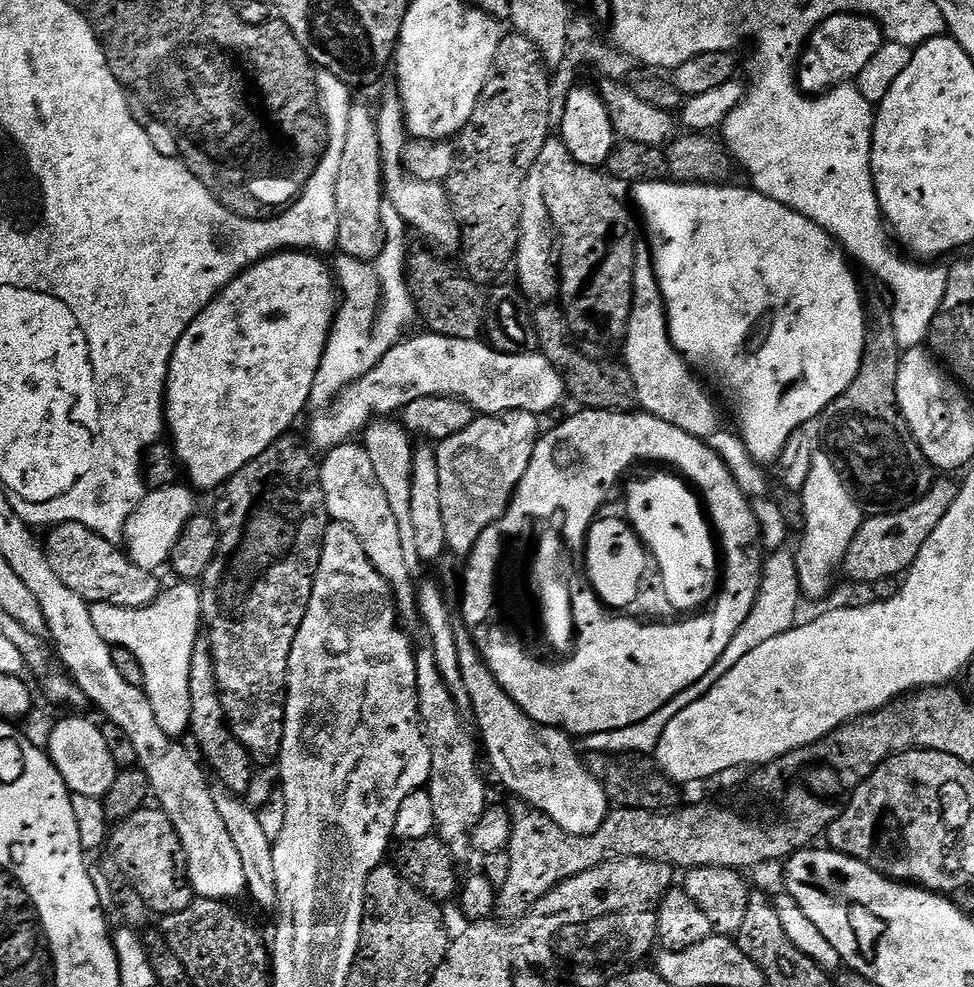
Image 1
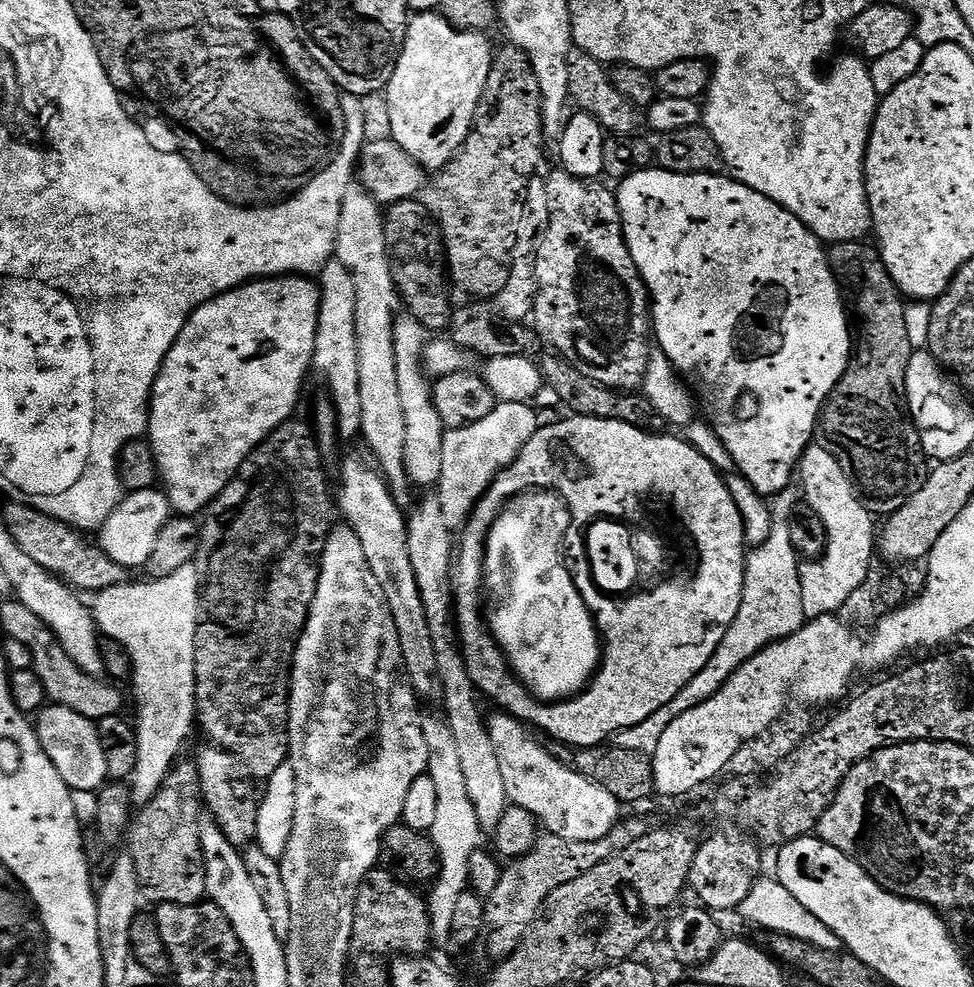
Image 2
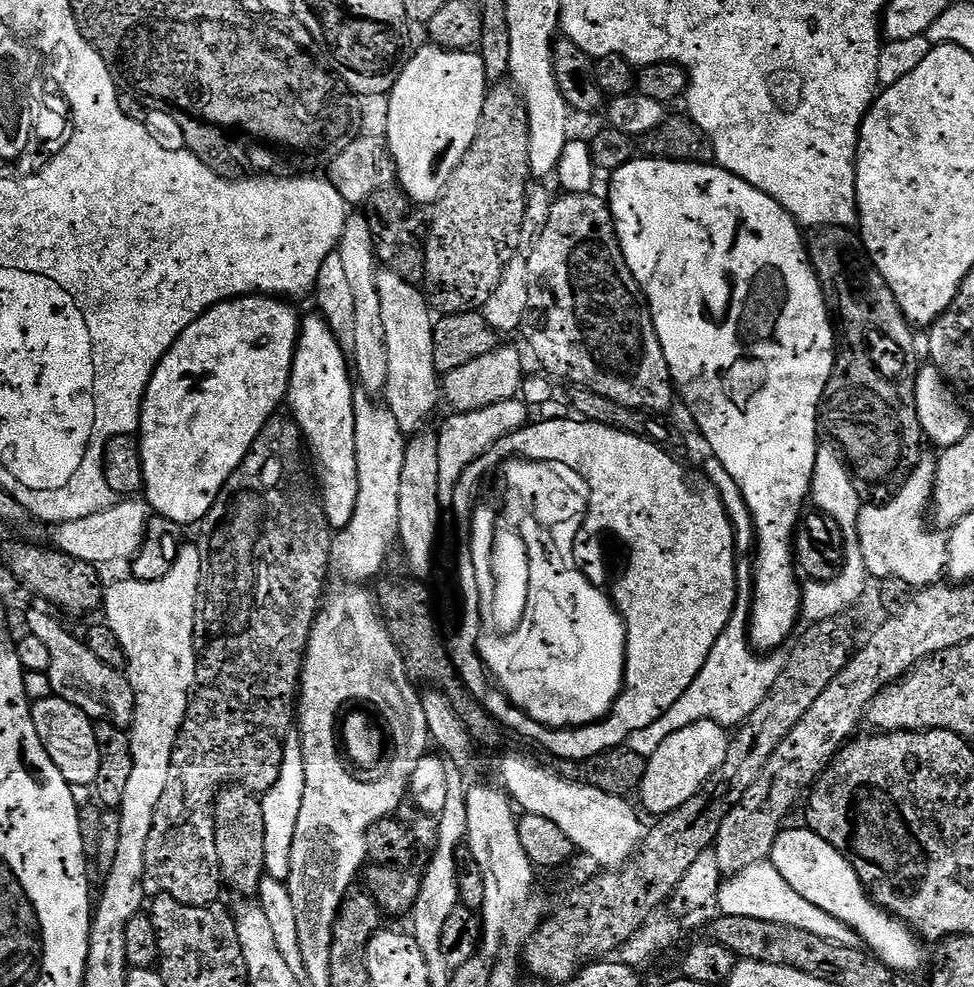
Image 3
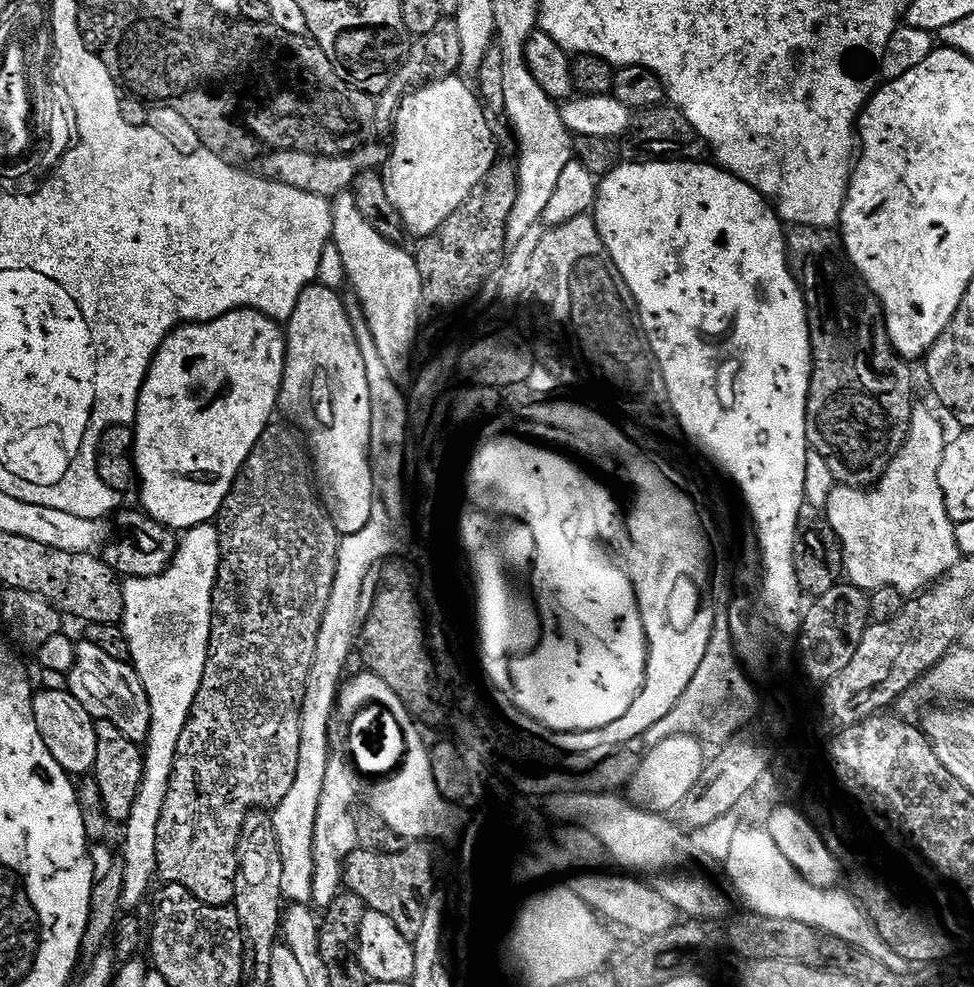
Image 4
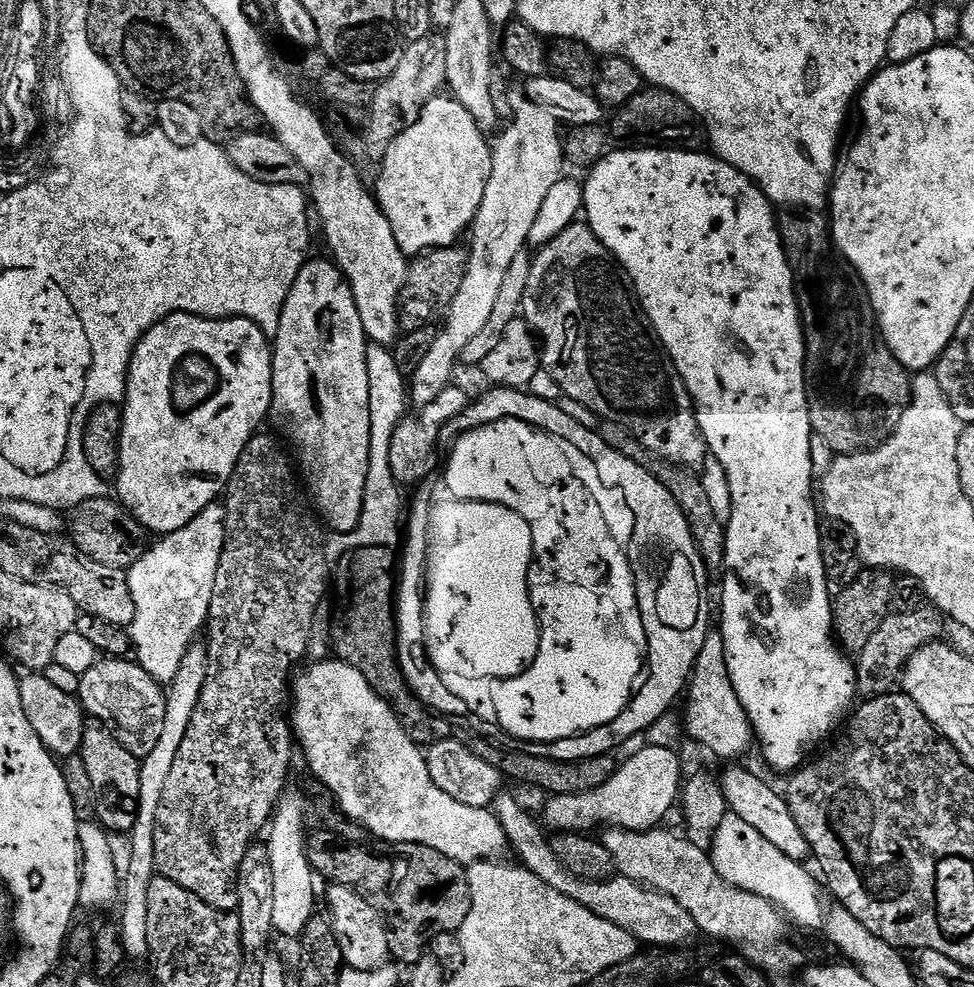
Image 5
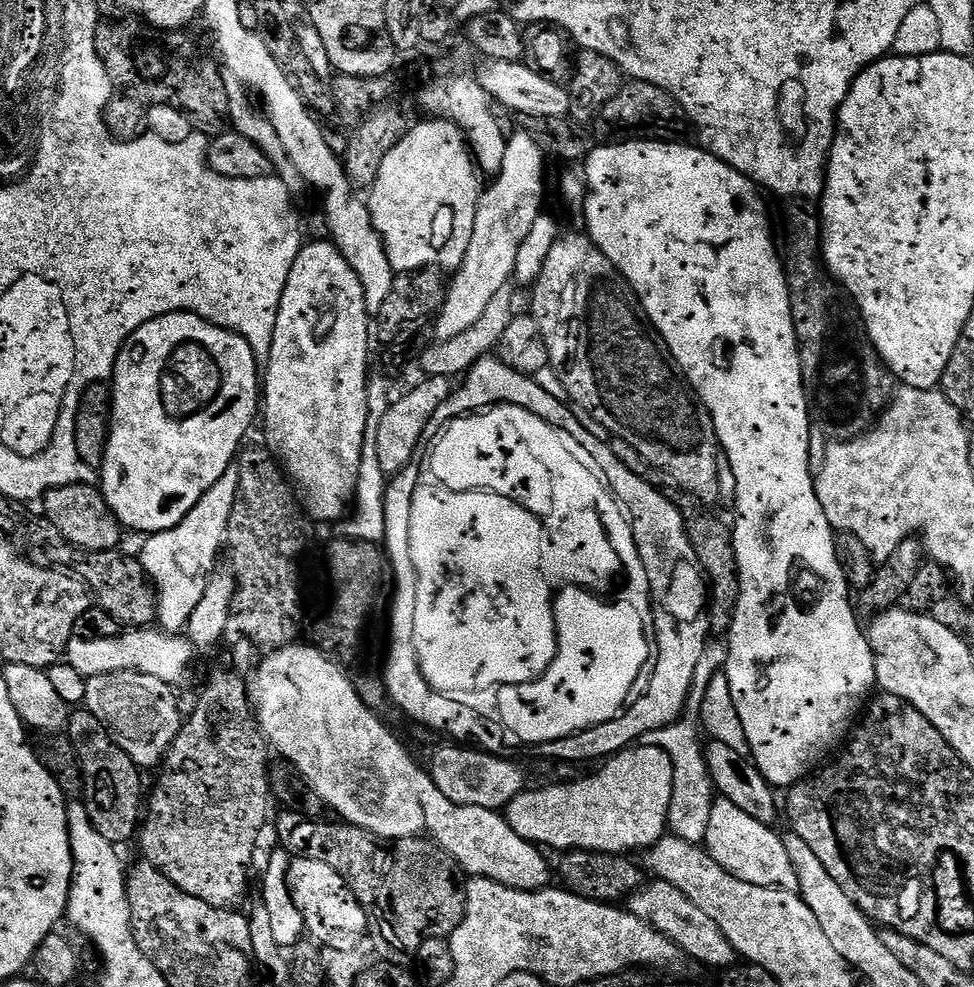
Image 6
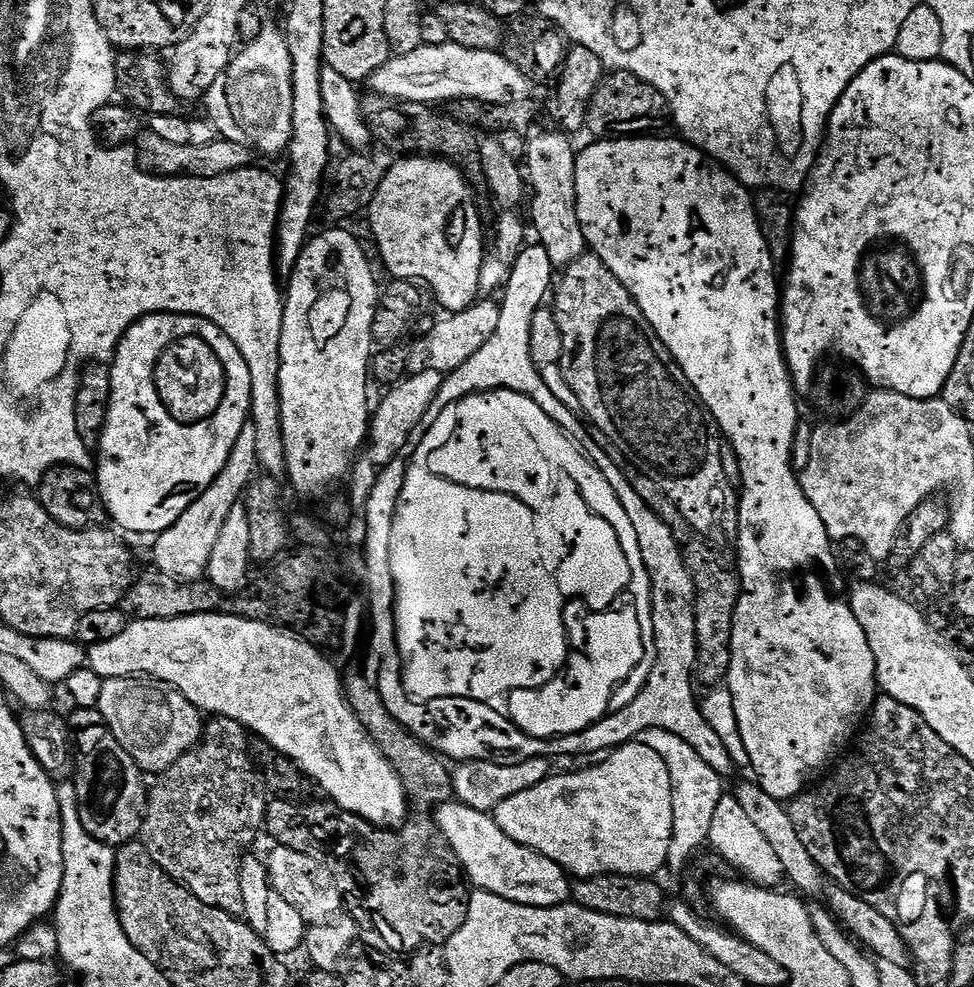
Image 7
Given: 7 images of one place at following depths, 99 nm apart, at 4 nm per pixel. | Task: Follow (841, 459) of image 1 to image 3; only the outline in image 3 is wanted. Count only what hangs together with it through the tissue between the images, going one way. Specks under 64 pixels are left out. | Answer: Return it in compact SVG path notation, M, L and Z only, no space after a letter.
M813 228L807 233L806 243L816 277L824 288L828 310L834 317L838 337L834 370L820 402L818 432L826 447L842 458L846 470L857 483L856 493L861 501L883 502L891 498L897 486L903 484L922 455L922 433L916 409L918 353L914 328L902 314L898 298L894 298L890 286L886 286L886 278L877 275L874 280L872 261L864 251L864 242L852 228Z

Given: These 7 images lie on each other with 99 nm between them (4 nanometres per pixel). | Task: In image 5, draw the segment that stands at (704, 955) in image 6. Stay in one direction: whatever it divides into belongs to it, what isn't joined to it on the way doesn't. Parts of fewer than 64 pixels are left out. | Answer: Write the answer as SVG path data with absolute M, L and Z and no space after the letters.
M507 790L501 791L493 799L490 810L506 834L508 848L516 851L515 859L526 870L530 870L534 878L542 878L546 886L551 886L558 890L558 894L586 906L586 910L598 914L598 918L606 918L606 922L614 922L614 926L622 926L622 930L634 934L634 938L640 941L641 945L678 948L687 945L686 942L692 935L697 935L694 918L690 918L690 914L686 914L686 910L682 910L682 906L678 906L674 898L654 888L647 888L644 884L628 880L622 875L602 882L590 882L567 872L562 861L558 859L558 854L554 854L549 833L541 827L538 820L536 825L535 818Z

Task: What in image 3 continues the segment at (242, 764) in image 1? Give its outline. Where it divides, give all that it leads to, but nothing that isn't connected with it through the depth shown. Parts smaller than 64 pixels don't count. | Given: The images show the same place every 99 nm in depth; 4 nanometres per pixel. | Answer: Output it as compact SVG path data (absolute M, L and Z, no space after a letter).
M229 784L221 788L216 795L216 845L218 846L218 858L220 859L220 870L225 881L228 880L244 892L245 897L252 898L260 891L260 881L266 875L264 863L266 862L266 822L262 818L261 797L251 792L243 784Z

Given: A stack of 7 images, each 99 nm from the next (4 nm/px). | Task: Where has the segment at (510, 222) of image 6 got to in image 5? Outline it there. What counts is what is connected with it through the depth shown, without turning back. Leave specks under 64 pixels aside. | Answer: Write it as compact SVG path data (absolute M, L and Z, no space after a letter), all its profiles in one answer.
M512 90L509 98L510 105L513 106L513 118L504 128L504 137L492 148L492 169L486 182L486 194L482 194L480 209L476 219L472 221L472 245L467 245L466 248L468 265L462 278L462 287L458 294L454 294L454 302L450 302L443 317L444 329L442 326L437 331L432 344L422 352L422 358L417 362L412 376L410 372L410 400L417 409L434 402L434 398L438 398L438 394L442 394L442 390L446 390L453 383L452 375L455 374L456 368L458 369L462 350L466 350L467 344L486 326L486 321L494 310L494 302L498 299L498 290L502 290L507 267L520 252L525 251L530 226L534 226L534 218L538 218L538 210L542 208L542 198L546 198L550 186L557 184L565 175L565 145L562 143L562 132L555 118L545 108L540 108L533 100L529 100L523 91Z

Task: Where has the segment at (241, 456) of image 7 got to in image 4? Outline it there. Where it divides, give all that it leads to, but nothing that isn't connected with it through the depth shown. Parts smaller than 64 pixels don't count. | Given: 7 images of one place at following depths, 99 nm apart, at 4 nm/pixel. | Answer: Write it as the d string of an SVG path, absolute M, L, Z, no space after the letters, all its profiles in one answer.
M209 522L200 524L197 528L187 529L179 537L176 556L164 572L148 578L128 578L122 584L122 627L128 643L128 660L142 682L150 710L150 730L142 748L142 775L136 796L132 799L132 809L129 810L127 821L123 825L125 828L122 857L125 864L125 878L122 882L120 906L124 910L136 910L134 908L143 902L144 895L146 900L153 887L152 880L154 881L156 876L158 822L162 814L162 806L166 802L172 767L176 761L178 738L182 738L182 730L192 713L204 677L204 667L208 657L208 638L212 629L212 587L216 584L216 571L219 565L220 533L217 532L215 523Z

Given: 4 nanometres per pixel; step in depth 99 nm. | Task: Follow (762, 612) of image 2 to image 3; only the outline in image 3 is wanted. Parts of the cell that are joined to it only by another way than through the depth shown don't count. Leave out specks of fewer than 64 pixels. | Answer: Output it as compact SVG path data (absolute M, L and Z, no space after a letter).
M742 558L736 563L736 604L725 629L718 635L706 662L700 665L694 682L686 686L682 698L674 701L654 722L650 722L646 730L634 730L634 734L630 734L626 747L631 752L645 758L653 756L654 750L658 750L658 746L662 746L670 734L678 734L678 730L703 720L720 724L726 730L735 729L748 720L758 706L762 706L762 698L770 694L770 686L774 686L778 674L782 674L786 656L780 650L761 654L753 648L748 638L753 599L754 566L749 559Z

